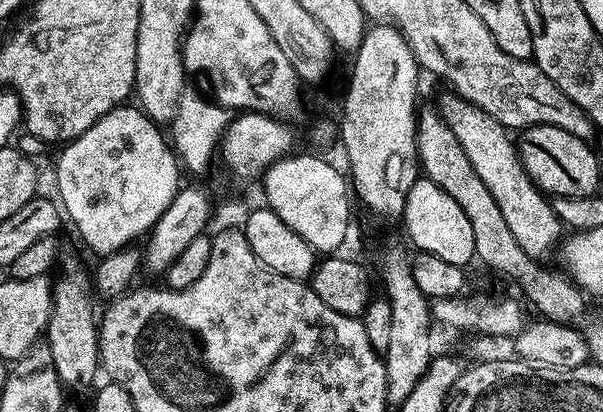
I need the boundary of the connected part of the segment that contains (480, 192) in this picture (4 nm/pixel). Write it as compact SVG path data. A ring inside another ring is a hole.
M437 107L424 108L418 112L418 163L421 175L425 179L436 182L436 186L440 186L440 190L444 190L444 194L448 194L448 198L452 198L452 202L456 202L456 206L460 206L460 210L464 210L464 214L468 214L468 223L472 225L475 257L479 261L482 259L492 271L499 272L504 279L519 284L522 287L523 294L530 299L531 305L529 304L529 307L531 309L534 307L538 311L535 313L539 317L559 322L577 321L574 319L586 308L585 302L582 301L584 299L582 289L567 279L561 271L558 271L558 273L553 272L550 268L542 268L546 266L533 260L528 254L524 254L520 242L516 242L515 236L512 235L512 229L504 222L504 217L500 214L500 206L496 206L496 198L492 198L488 186L484 186L480 174L476 174L476 170L472 168L472 162L468 162L468 154L464 154L460 142L456 142L456 134L452 134L452 130L448 130L448 126L444 122L444 118L438 113Z

